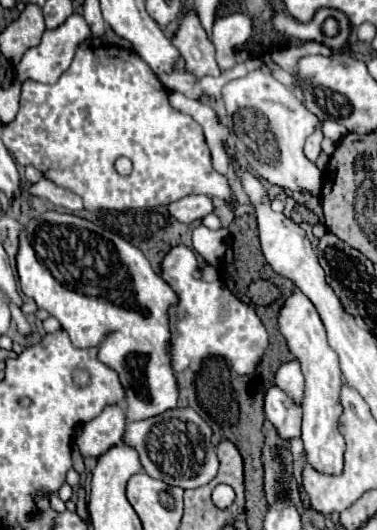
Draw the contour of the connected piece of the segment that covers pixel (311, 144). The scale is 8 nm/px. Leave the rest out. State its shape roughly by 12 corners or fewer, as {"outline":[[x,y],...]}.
{"outline":[[322,130],[306,138],[304,154],[310,162],[316,162],[320,154]]}

